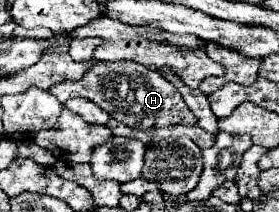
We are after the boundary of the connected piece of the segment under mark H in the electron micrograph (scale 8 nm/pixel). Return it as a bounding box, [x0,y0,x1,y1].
[50,61,198,129]

